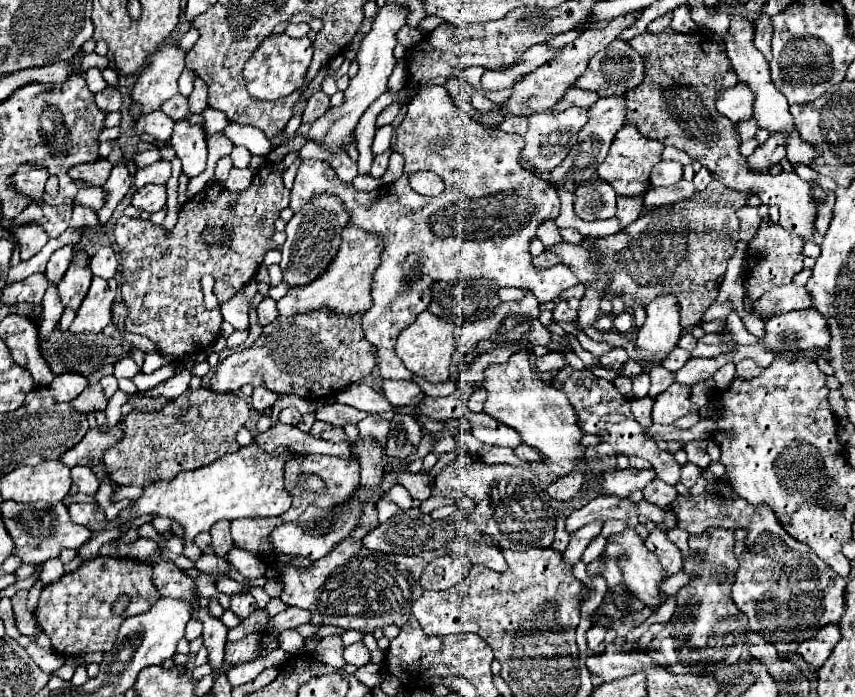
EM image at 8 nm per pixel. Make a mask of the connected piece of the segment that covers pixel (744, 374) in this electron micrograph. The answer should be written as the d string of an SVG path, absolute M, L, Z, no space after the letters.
M744 359L740 363L736 363L736 377L738 379L754 379L756 375L760 375L764 369L752 361L752 359Z

